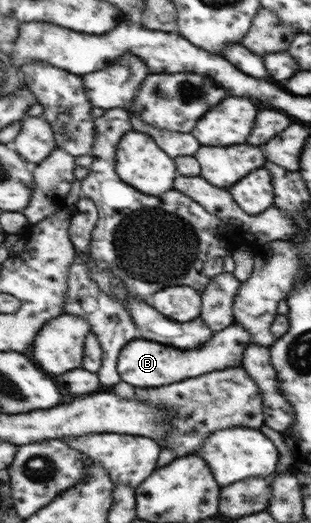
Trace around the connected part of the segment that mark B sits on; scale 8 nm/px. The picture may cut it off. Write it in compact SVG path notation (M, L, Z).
M234 323L217 331L216 335L200 349L194 351L180 351L174 347L166 347L148 339L133 339L129 341L120 353L118 359L118 373L122 381L134 387L162 387L176 381L184 381L190 377L198 377L210 371L224 370L229 367L240 366L242 355L250 344L250 334L246 328Z

